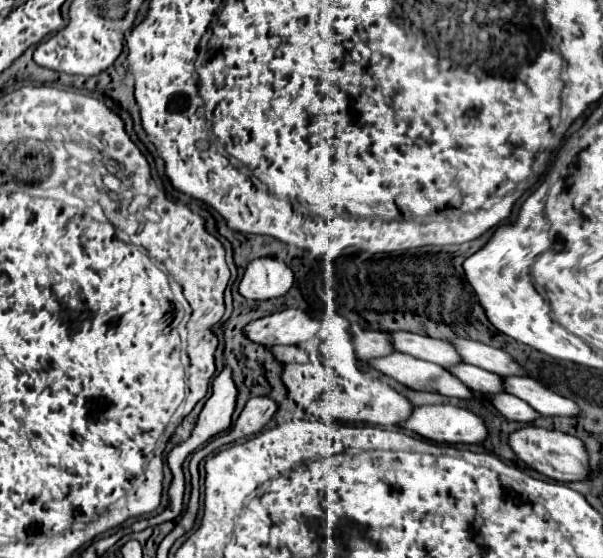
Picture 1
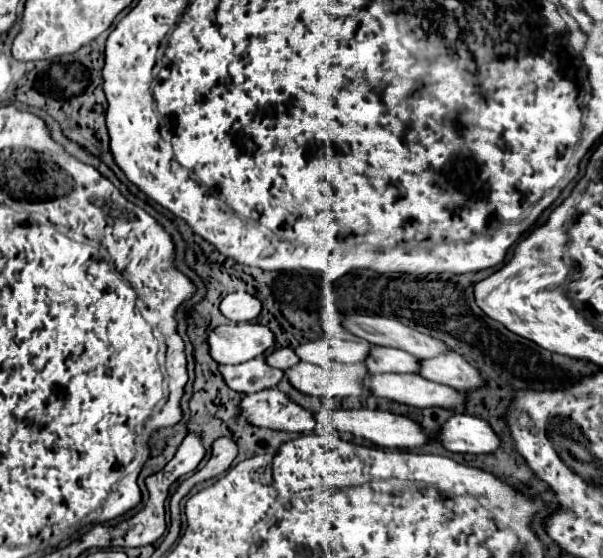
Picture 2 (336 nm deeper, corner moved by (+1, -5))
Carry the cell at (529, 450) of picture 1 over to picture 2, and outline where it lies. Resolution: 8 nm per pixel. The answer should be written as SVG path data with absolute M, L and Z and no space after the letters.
M454 413L438 433L438 439L454 453L494 453L500 447L500 437L492 425L480 417Z

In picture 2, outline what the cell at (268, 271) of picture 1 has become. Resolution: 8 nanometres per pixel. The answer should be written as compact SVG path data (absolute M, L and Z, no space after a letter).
M234 291L226 295L224 301L220 303L220 311L224 313L224 317L228 317L234 323L252 321L254 317L260 315L260 309L262 309L260 299L250 295L248 291Z

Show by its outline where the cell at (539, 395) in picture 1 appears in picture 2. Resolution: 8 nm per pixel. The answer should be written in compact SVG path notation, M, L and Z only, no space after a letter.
M454 351L444 353L442 357L420 361L420 363L422 363L422 369L420 369L422 377L436 383L444 383L458 391L474 391L486 385L480 371Z

